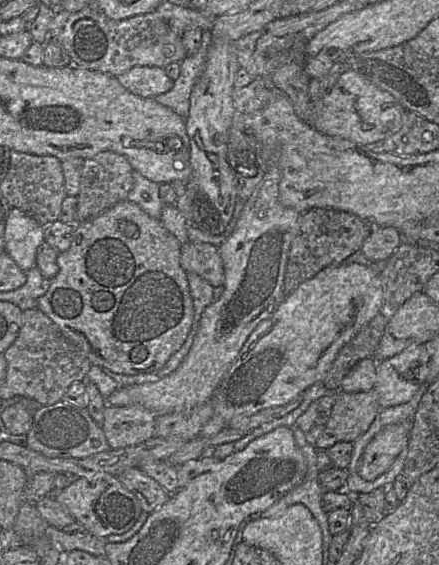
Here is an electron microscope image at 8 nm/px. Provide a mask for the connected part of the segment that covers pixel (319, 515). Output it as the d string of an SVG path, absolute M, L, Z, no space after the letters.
M293 428L293 435L296 445L303 453L306 461L307 470L304 480L267 510L246 517L243 520L245 524L242 531L244 531L249 522L260 518L278 517L282 515L287 508L295 504L302 504L309 509L318 522L321 531L329 530L327 521L328 513L322 508L322 497L327 491L322 488L318 479L320 473L316 463L318 450L314 445L312 446L307 442L305 433L299 428Z

